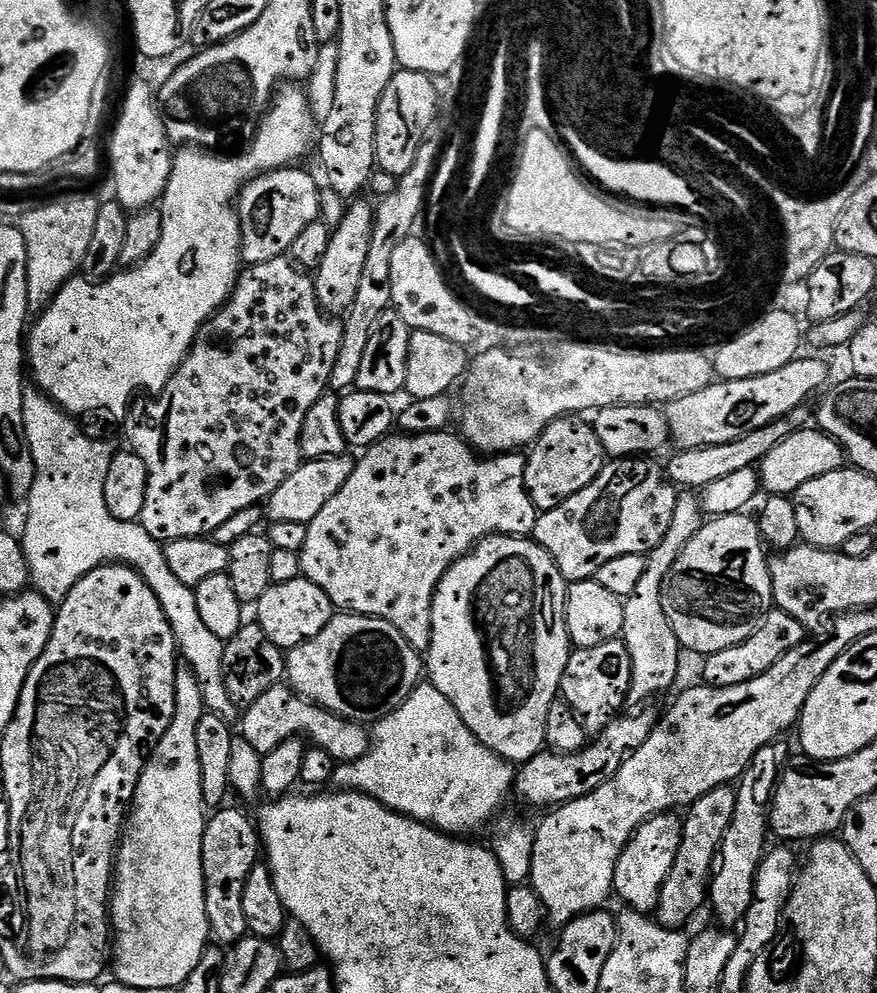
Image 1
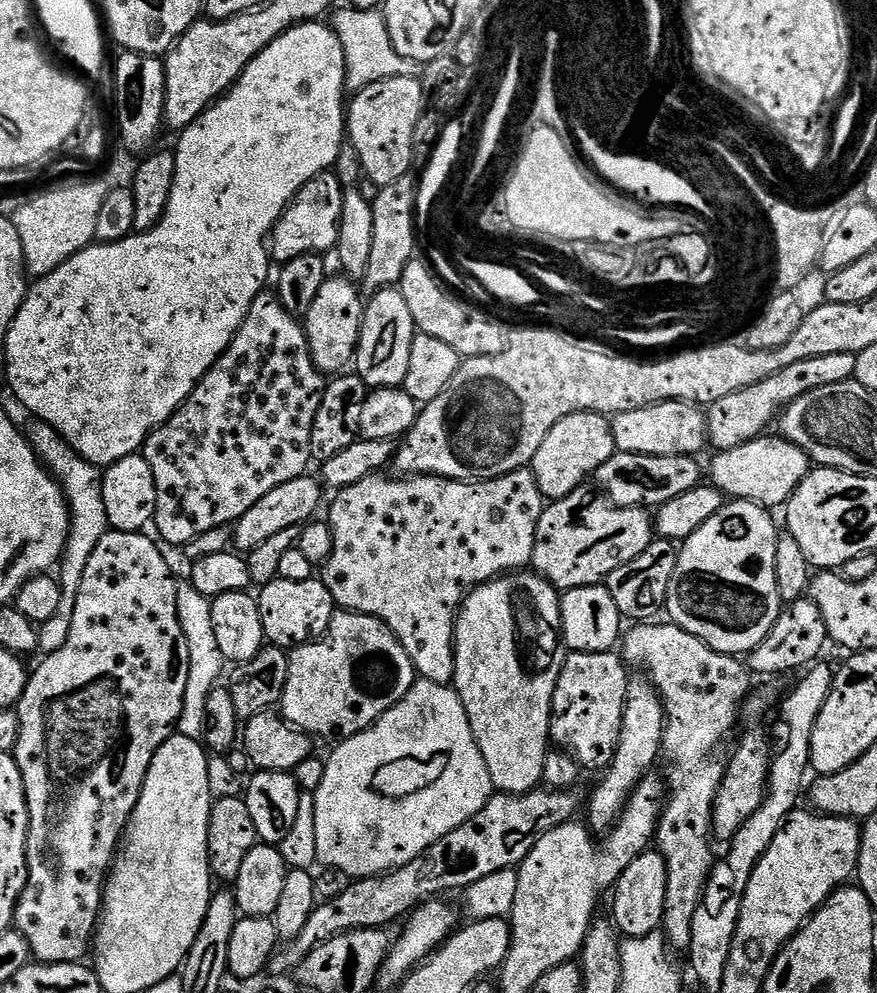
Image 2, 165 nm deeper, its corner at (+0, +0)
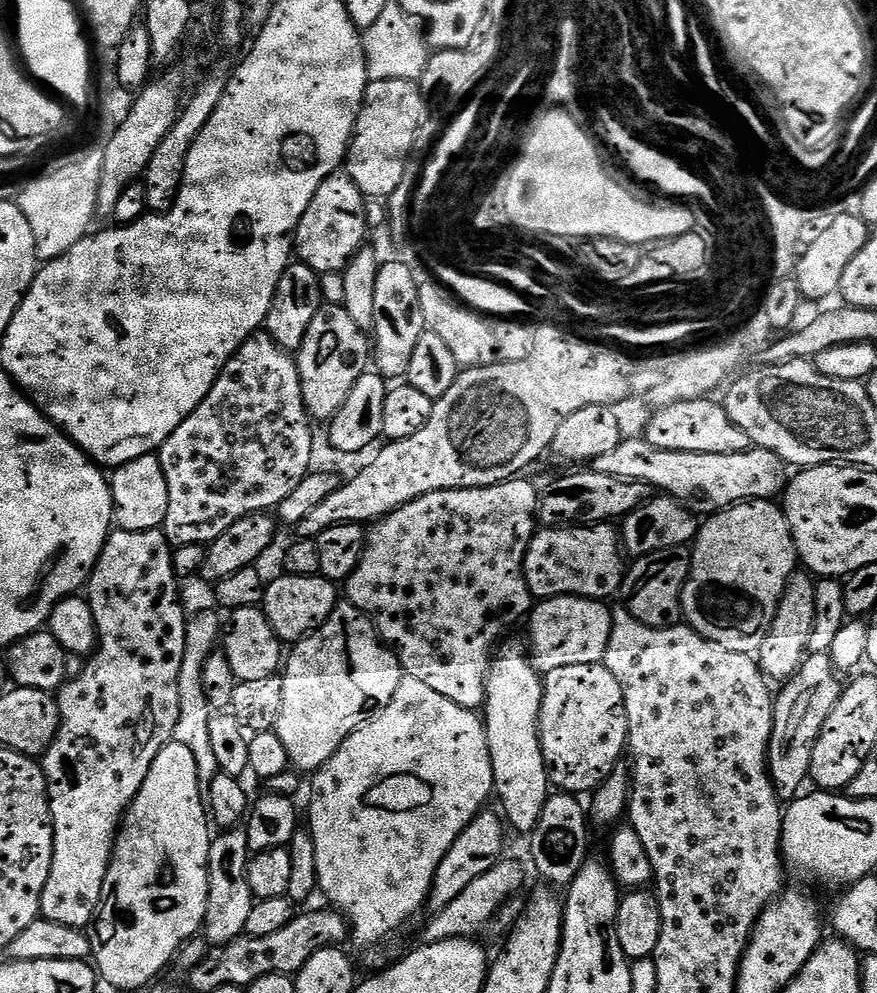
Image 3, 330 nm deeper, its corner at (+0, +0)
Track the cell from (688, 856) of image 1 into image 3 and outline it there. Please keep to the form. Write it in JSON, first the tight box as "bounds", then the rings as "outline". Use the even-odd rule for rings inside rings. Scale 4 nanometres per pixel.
{"bounds":[768,652,842,802],"outline":[[[813,652],[805,656],[798,671],[783,681],[781,688],[784,689],[775,693],[772,705],[774,726],[768,747],[768,770],[781,801],[791,802],[803,789],[800,787],[804,780],[806,784],[809,779],[814,746],[822,734],[822,726],[826,726],[826,718],[830,718],[830,710],[834,710],[840,697],[842,676],[836,671],[829,653]]]}

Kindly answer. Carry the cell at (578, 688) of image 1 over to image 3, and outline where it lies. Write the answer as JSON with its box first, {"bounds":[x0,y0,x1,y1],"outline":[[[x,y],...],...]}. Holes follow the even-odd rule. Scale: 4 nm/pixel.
{"bounds":[540,662,628,794],"outline":[[[602,662],[599,664],[587,664],[586,666],[562,666],[562,670],[554,670],[543,677],[544,697],[540,707],[540,749],[544,755],[544,765],[548,771],[548,779],[553,789],[573,794],[591,794],[603,784],[604,779],[621,763],[620,755],[625,755],[628,742],[628,719],[626,718],[626,706],[622,698],[622,686],[618,686],[618,678],[610,674],[610,670]]]}

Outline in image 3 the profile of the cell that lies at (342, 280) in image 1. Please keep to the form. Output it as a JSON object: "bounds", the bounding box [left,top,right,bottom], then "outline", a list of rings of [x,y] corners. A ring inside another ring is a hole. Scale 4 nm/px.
{"bounds":[295,304,370,422],"outline":[[[343,304],[320,305],[318,314],[314,314],[314,322],[310,322],[310,330],[306,330],[306,338],[302,342],[298,355],[295,357],[298,366],[298,374],[302,382],[302,394],[304,395],[304,405],[309,417],[313,421],[327,422],[342,410],[342,402],[350,395],[350,390],[354,390],[354,382],[362,378],[364,372],[370,368],[370,340],[365,333],[360,331],[358,326],[346,314]]]}

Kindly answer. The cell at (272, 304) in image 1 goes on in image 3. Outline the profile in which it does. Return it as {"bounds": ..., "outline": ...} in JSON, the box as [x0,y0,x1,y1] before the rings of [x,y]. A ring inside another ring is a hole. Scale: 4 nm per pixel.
{"bounds":[158,334,314,546],"outline":[[[267,334],[251,336],[226,362],[210,394],[206,394],[203,402],[158,449],[162,474],[166,474],[166,490],[170,490],[170,506],[166,506],[162,525],[169,544],[207,546],[226,534],[238,518],[279,509],[286,494],[290,494],[290,490],[294,490],[313,467],[312,427],[314,424],[304,405],[295,359]]]}

